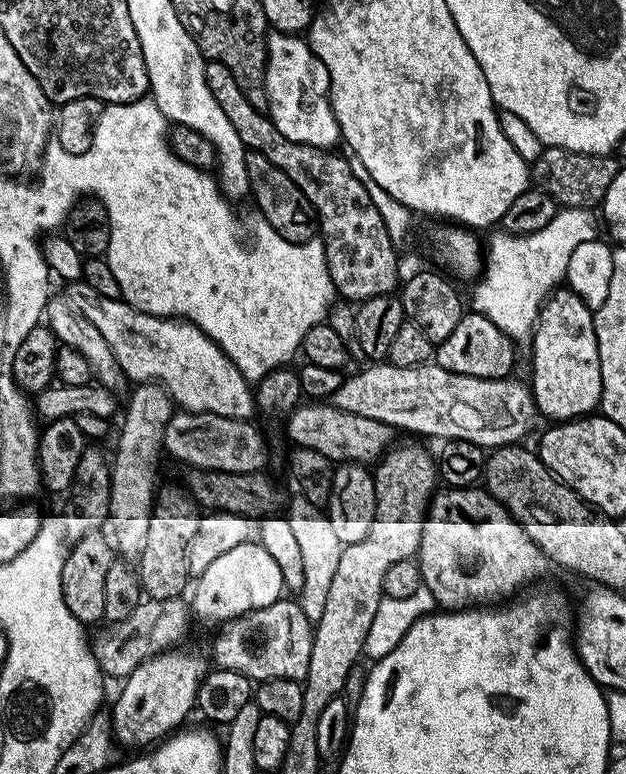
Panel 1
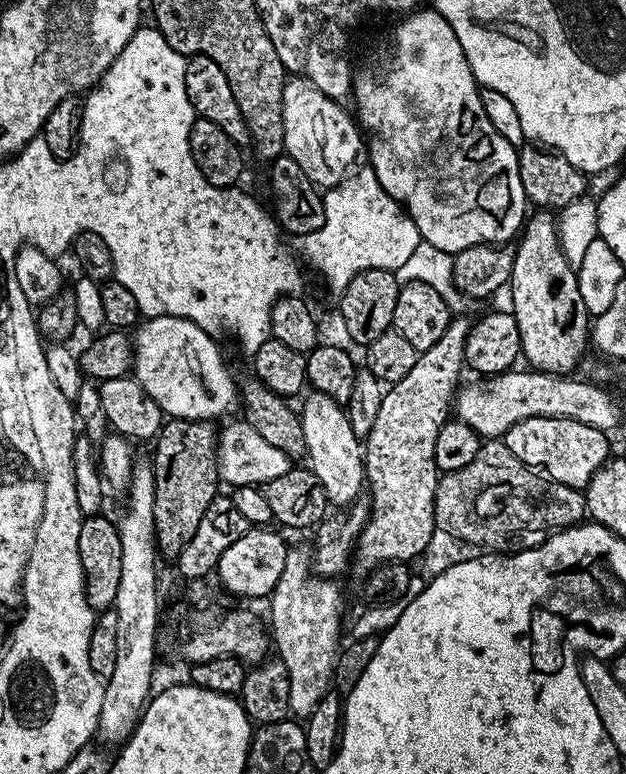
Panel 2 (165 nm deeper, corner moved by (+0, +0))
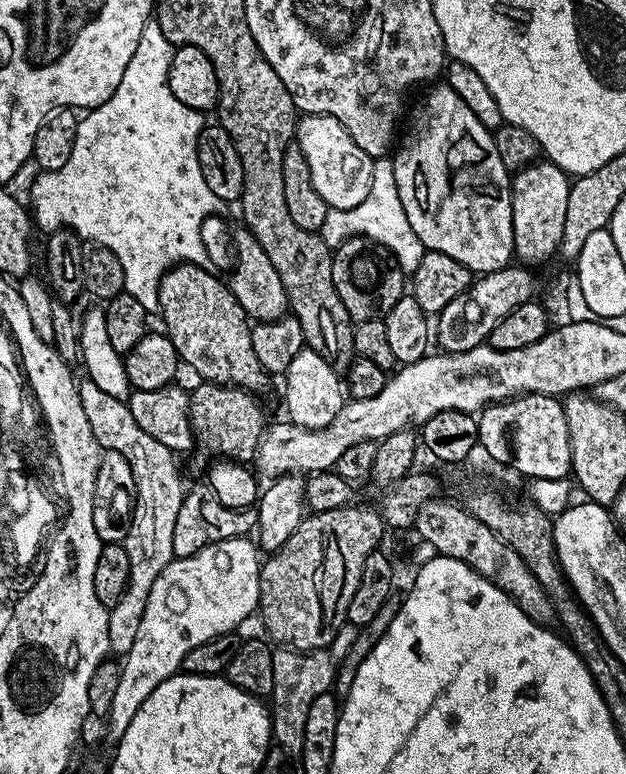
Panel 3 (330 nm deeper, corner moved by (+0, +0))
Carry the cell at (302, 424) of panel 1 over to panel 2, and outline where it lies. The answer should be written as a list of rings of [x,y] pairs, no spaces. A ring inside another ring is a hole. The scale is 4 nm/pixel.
[[[154,316],[145,319],[143,323],[135,329],[134,332],[134,379],[144,387],[146,394],[150,394],[150,398],[154,398],[154,402],[158,402],[158,406],[163,410],[165,417],[174,420],[210,420],[219,421],[219,416],[224,416],[233,407],[238,404],[238,384],[234,379],[232,381],[232,372],[228,369],[228,364],[224,361],[224,356],[220,353],[220,348],[215,344],[213,333],[203,332],[194,322],[190,322],[186,318],[178,318],[177,316]]]

